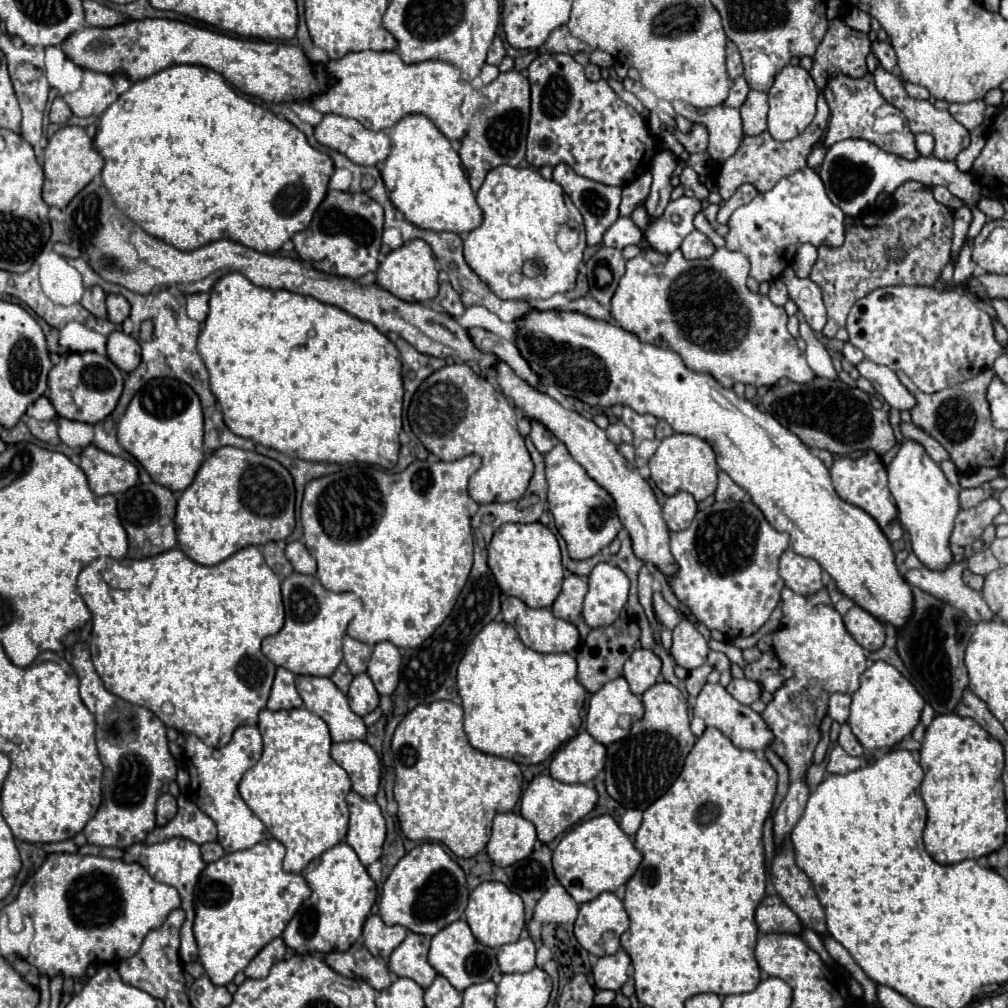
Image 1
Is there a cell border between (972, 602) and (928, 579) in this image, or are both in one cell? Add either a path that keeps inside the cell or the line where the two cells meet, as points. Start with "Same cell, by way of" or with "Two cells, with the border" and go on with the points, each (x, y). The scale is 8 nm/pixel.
Same cell, by way of (950, 588)

